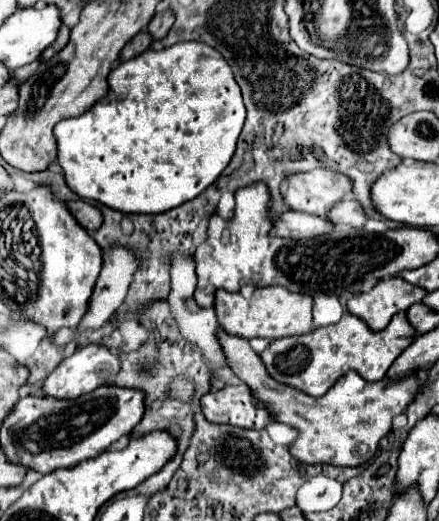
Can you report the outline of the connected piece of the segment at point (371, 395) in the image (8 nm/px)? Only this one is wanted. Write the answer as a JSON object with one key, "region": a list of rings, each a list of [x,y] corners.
{"region":[[[221,331],[221,347],[233,373],[243,383],[249,383],[255,399],[259,399],[267,407],[269,415],[275,421],[299,431],[297,439],[289,445],[289,451],[295,459],[307,465],[327,463],[335,467],[357,467],[367,463],[377,453],[379,441],[391,431],[393,417],[405,411],[405,407],[413,401],[415,393],[421,387],[417,375],[395,383],[389,379],[369,383],[363,381],[355,371],[349,371],[323,397],[309,397],[271,379],[247,339]]]}

